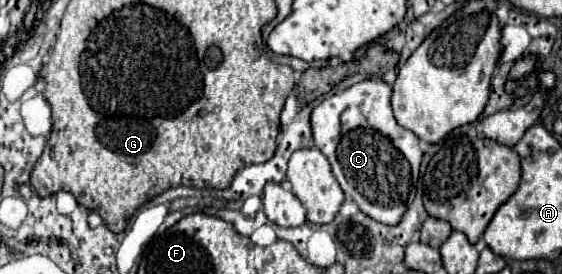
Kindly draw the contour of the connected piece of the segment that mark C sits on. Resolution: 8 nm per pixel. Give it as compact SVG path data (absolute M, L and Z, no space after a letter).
M370 77L360 81L328 97L312 111L312 133L316 147L330 161L342 191L360 211L378 223L398 225L408 205L414 201L423 152L418 147L418 137L396 123L390 97L392 87L382 79Z

